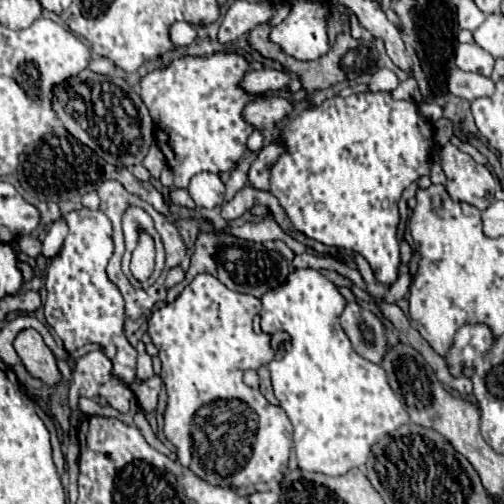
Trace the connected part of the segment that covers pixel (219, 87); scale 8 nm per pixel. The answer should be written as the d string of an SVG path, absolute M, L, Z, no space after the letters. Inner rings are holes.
M213 54L207 58L181 58L171 62L171 66L163 70L153 70L141 80L141 100L149 108L155 122L155 138L165 154L165 160L175 176L177 188L187 188L189 180L199 172L229 172L237 164L237 160L247 150L245 142L253 132L253 126L241 118L243 106L253 100L247 92L239 88L239 80L247 70L247 62L239 54Z

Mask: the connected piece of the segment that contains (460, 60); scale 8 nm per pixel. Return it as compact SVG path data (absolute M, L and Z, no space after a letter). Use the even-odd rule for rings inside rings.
M459 44L457 52L455 52L455 66L461 70L469 70L469 72L477 72L483 74L485 78L491 76L493 72L493 56L487 54L483 48L479 48L477 44Z

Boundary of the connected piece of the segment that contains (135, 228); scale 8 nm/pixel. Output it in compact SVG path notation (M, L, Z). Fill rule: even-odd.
M133 206L133 208L127 208L125 214L123 214L123 232L125 232L125 246L127 246L125 256L123 256L123 272L125 272L125 276L129 278L129 282L131 282L135 288L147 288L147 286L151 286L151 284L159 278L159 274L161 274L161 270L163 270L163 264L165 264L165 248L163 248L163 240L161 240L159 232L155 230L151 216L149 216L143 208L135 208L135 206ZM139 228L147 230L147 232L153 236L153 240L155 240L155 248L157 248L155 270L153 270L151 278L145 280L145 282L135 280L135 278L131 276L131 272L129 272L131 252L133 252L135 246L137 246L137 232L139 232Z

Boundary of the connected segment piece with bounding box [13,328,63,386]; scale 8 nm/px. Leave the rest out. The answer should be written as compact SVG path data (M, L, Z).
M29 328L29 330L19 332L13 346L31 376L39 378L47 386L57 386L63 380L55 354L47 348L47 344L43 342L37 330Z

